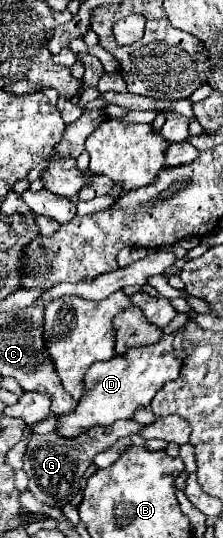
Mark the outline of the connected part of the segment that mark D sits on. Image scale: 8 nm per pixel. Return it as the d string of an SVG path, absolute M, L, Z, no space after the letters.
M175 333L163 335L155 345L143 345L143 347L129 347L123 355L115 355L109 361L95 363L85 373L85 385L87 393L79 401L77 409L71 415L59 417L61 429L59 435L65 437L77 437L85 429L91 427L109 427L117 419L131 419L133 411L141 405L149 405L153 395L165 385L165 381L177 379L177 373L181 371L183 353L177 353L173 345Z

